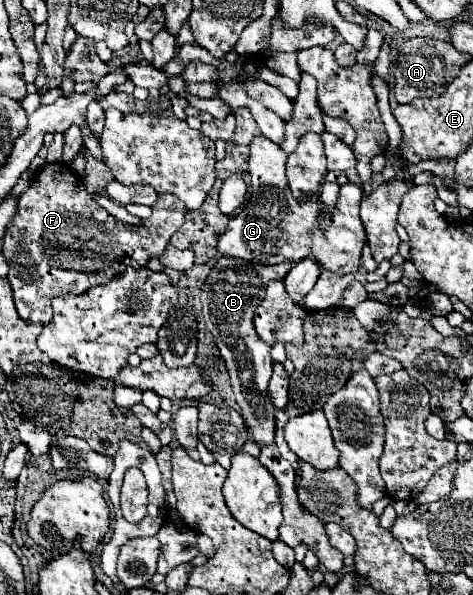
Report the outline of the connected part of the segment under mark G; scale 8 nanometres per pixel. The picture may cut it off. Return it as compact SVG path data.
M264 134L254 136L250 142L250 176L252 176L252 196L250 202L242 208L240 214L236 214L234 218L230 218L226 232L222 234L222 238L218 240L218 252L224 256L232 256L232 258L242 258L248 262L258 262L258 264L280 264L280 262L298 262L306 256L314 256L322 270L330 270L336 274L346 274L346 272L356 272L360 268L360 256L362 256L362 248L366 244L366 232L364 232L364 224L360 220L360 200L363 198L363 190L360 186L348 182L340 188L340 198L338 198L338 206L332 214L332 218L326 218L322 214L322 204L318 198L314 198L314 202L298 202L288 188L286 182L286 172L284 172L284 160L286 154L282 154L282 148L278 144L274 144L270 138L266 138Z

